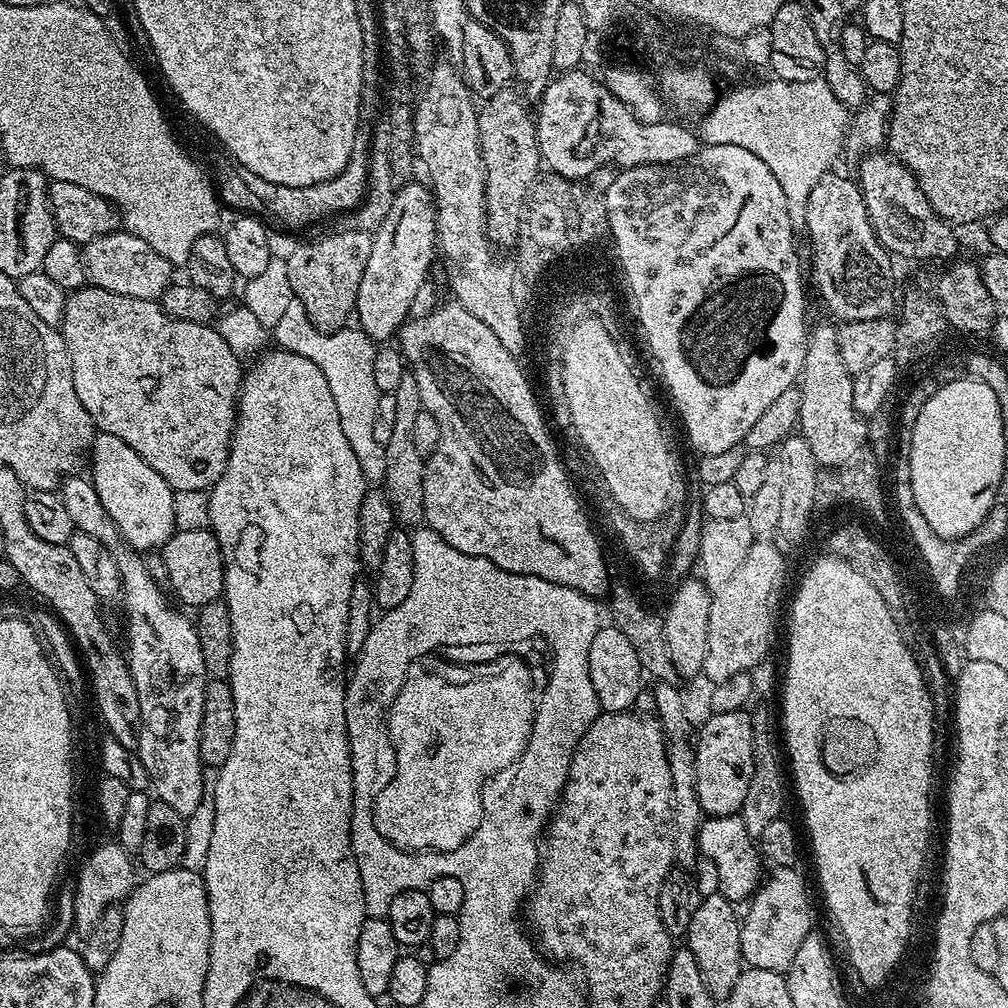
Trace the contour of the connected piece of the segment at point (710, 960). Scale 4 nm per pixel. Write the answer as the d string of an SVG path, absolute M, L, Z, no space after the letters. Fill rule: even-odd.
M719 894L703 897L694 910L694 918L690 918L686 946L694 954L698 968L702 970L702 982L706 982L706 990L718 1002L727 1001L734 990L734 982L738 982L746 965L740 941L741 917L736 916L737 905Z

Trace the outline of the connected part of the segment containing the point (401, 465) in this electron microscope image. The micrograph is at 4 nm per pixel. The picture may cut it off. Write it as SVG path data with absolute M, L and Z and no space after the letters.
M404 371L402 382L398 382L398 390L391 393L394 398L394 430L390 434L390 442L386 442L386 474L382 481L382 491L388 497L388 505L392 508L393 517L404 524L421 523L424 520L424 481L425 457L418 454L414 447L414 422L418 414L424 411L422 394L418 394L418 382L411 371Z

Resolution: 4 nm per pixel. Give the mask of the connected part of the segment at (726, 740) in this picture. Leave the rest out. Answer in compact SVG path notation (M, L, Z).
M747 711L712 712L696 737L697 790L701 810L708 816L735 816L754 778L754 730Z

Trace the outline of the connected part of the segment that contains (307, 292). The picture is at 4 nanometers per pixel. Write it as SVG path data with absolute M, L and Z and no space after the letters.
M345 227L342 232L332 232L321 240L300 244L286 256L286 275L295 300L306 306L310 322L323 332L337 332L353 319L362 274L370 262L373 233Z

